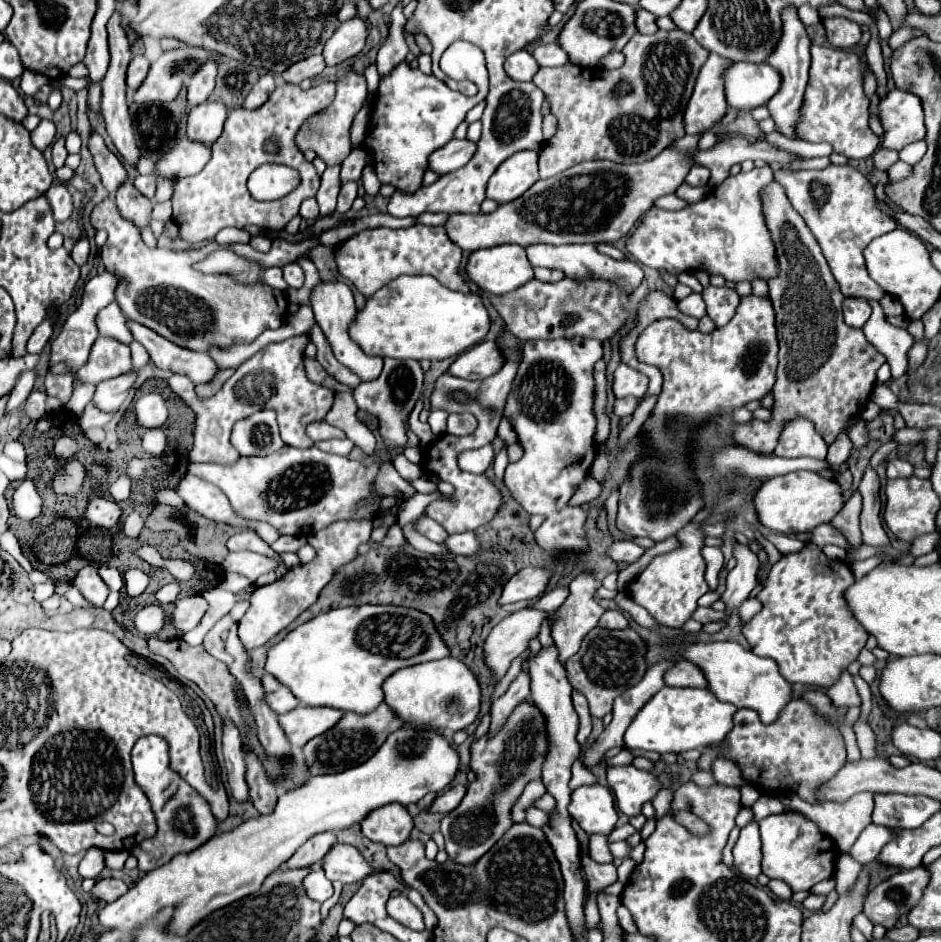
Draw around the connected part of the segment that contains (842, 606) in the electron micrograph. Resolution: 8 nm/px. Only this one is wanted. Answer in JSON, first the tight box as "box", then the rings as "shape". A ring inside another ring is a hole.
{"box":[742,543,868,689],"shape":[[[806,543],[800,551],[782,555],[782,559],[770,567],[768,575],[762,579],[762,589],[756,595],[756,599],[762,603],[762,609],[742,627],[742,635],[756,655],[772,657],[788,681],[828,689],[838,681],[848,665],[858,659],[858,653],[868,639],[864,627],[854,623],[854,617],[844,601],[844,591],[850,587],[850,583],[854,583],[850,565],[838,559],[828,559],[820,547]]]}

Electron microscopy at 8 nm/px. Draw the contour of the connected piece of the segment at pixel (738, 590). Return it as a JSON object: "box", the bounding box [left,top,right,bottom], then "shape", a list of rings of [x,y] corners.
{"box":[720,543,758,615],"shape":[[[736,543],[734,557],[736,557],[736,567],[728,573],[726,591],[720,597],[726,603],[724,613],[728,615],[748,599],[748,595],[756,587],[756,573],[758,573],[758,559],[750,551],[750,547]]]}

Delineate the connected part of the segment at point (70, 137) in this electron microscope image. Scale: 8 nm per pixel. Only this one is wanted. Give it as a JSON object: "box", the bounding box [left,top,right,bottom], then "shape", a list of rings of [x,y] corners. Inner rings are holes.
{"box":[65,131,82,154],"shape":[[[72,131],[66,136],[65,147],[68,153],[72,154],[80,153],[81,144],[82,144],[81,137],[78,135],[76,131]]]}

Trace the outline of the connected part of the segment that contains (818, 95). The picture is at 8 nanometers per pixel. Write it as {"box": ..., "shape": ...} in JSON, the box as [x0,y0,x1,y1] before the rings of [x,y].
{"box":[796,45,880,159],"shape":[[[814,45],[810,81],[804,91],[800,119],[796,123],[798,137],[812,143],[826,141],[836,153],[846,155],[848,159],[866,159],[880,145],[880,137],[868,127],[868,103],[870,101],[864,95],[864,63],[860,63],[860,57],[854,51]]]}

